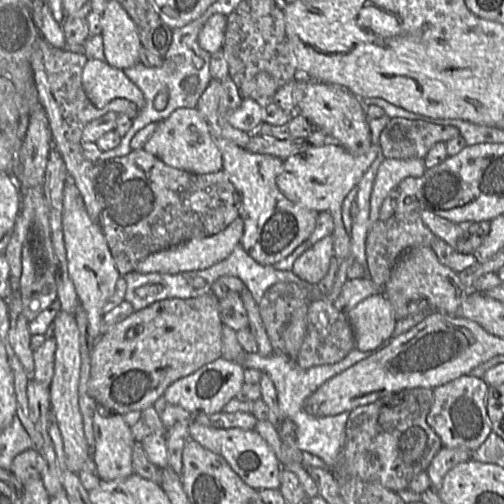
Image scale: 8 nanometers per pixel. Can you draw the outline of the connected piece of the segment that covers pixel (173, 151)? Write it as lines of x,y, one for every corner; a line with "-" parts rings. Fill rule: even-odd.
178,108
167,119
159,122
143,150
170,167
194,174
208,174
223,170
222,153
211,135
205,118
196,108

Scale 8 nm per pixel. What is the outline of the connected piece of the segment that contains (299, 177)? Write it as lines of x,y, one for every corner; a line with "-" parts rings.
323,144
309,147
290,155
283,161
277,176
277,186
283,195
294,204
316,212
329,212
334,221
332,233
334,257
340,261
351,257
351,238
346,233
342,220
342,203
350,190
358,184
376,157
376,147
362,154
348,152
339,144

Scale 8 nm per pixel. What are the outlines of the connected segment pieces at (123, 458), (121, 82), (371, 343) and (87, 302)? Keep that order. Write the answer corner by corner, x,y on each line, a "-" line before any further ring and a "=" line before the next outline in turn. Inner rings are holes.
121,414
93,416
95,448
91,457
102,481
125,479
133,475
132,451
135,440
131,427
=
87,61
82,72
82,86
89,100
98,109
117,98
132,101
139,110
145,106
141,90
128,79
123,70
110,66
106,61
=
383,292
367,297
346,314
359,351
375,349
390,339
397,322
393,306
=
69,177
63,194
62,228
69,277
74,284
79,304
87,314
87,331
94,347
101,337
102,309
113,295
121,274
116,268
100,224
90,218
80,190

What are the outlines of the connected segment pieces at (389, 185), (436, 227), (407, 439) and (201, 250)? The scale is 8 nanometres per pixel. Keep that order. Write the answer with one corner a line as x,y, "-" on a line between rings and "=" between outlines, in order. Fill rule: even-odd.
385,158
380,164
370,197
369,229
379,220
379,212
383,200
388,193
398,187
407,177
419,177
426,170
424,159
392,159
=
425,209
418,213
436,237
462,254
474,254
490,231
490,221
464,221
456,224
=
410,388
399,393
406,393
406,395
398,397
395,401
393,394
386,395
371,404
358,406
349,412
341,461
336,468
331,468
331,471
363,481
376,482
395,492
408,489
414,477
423,471
427,472
433,458
443,447
440,437
427,423
427,415
434,400
433,389
-
408,395
415,396
418,410
400,421
393,429
382,428
379,424
382,408
386,406
394,408
=
236,218
226,229
218,234
208,237
198,237
187,240
179,245
155,252
142,261
136,267
138,273
164,273
177,274
181,272
207,269
226,259
241,243
244,232
243,219

